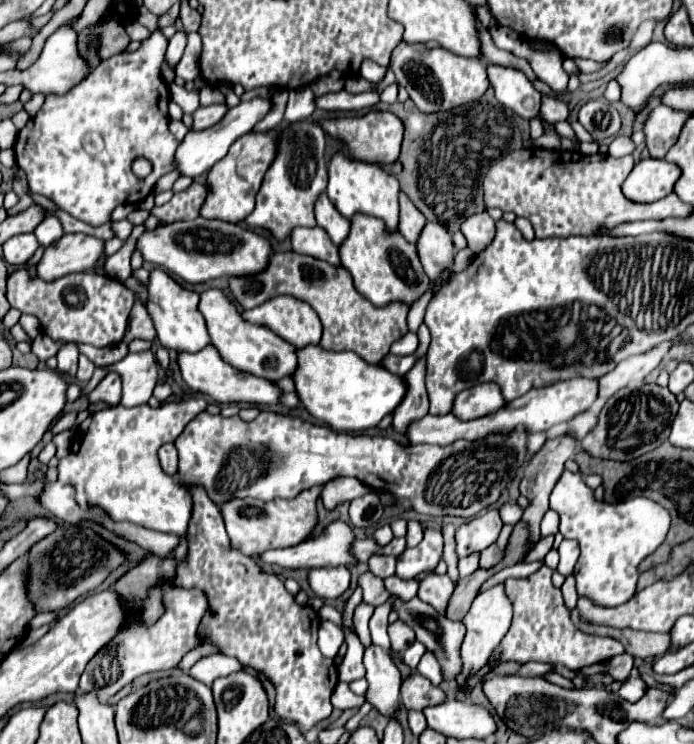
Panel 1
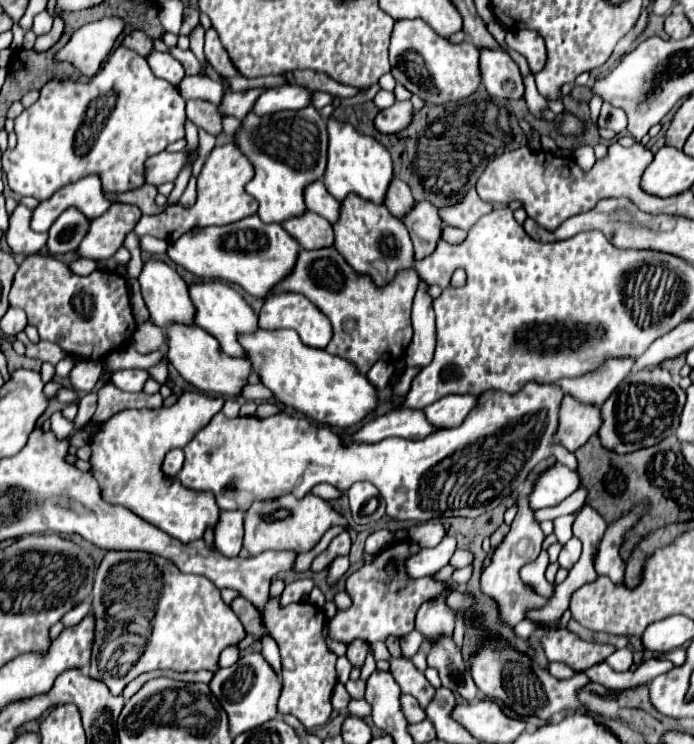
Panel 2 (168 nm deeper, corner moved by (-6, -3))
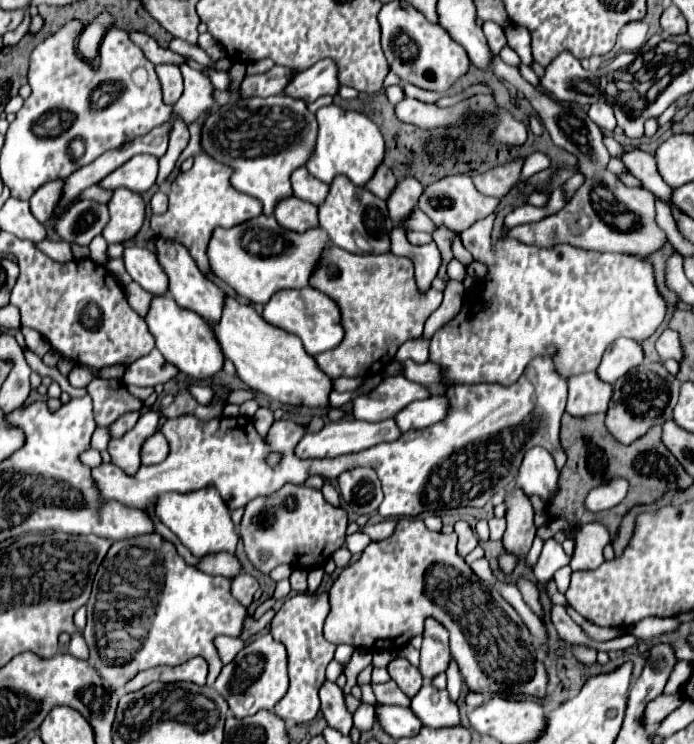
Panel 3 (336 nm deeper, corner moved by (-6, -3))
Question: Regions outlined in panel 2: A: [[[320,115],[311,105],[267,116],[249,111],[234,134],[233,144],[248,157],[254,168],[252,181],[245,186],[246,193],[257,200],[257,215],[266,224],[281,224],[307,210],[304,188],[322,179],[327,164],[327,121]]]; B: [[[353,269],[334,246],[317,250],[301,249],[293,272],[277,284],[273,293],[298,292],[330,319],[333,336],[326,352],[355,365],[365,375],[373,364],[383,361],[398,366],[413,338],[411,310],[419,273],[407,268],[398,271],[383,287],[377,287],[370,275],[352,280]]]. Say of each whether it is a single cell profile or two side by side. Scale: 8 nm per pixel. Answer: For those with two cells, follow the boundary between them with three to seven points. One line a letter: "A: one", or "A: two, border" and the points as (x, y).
A: one
B: one

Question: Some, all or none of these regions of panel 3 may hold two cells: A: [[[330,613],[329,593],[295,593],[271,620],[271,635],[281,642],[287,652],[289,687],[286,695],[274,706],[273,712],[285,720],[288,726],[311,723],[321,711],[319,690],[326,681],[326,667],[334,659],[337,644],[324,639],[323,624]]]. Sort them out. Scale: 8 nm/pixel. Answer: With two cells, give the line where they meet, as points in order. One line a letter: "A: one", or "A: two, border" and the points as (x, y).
A: one

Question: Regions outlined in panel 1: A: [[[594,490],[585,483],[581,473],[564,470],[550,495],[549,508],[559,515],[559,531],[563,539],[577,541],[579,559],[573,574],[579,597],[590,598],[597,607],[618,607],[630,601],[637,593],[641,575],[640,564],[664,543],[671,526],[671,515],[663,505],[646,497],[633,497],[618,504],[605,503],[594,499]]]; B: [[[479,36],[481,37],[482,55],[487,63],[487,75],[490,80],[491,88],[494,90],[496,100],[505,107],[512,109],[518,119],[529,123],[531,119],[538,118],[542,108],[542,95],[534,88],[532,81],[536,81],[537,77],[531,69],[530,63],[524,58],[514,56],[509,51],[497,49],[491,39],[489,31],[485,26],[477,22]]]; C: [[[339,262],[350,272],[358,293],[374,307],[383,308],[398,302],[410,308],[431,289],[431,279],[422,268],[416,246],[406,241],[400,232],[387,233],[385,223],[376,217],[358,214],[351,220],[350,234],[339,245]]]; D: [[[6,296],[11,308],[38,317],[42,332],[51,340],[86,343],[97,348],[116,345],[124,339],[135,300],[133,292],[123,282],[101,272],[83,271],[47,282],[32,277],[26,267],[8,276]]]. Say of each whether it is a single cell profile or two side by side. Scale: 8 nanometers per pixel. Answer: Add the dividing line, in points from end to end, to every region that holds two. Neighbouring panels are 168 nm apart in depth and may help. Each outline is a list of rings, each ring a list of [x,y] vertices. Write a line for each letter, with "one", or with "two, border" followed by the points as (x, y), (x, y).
A: one
B: two, border (487, 64), (517, 68), (530, 82)
C: one
D: one

